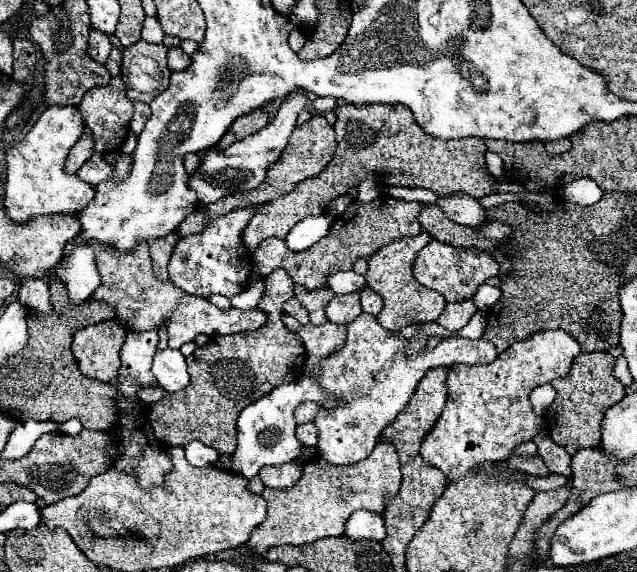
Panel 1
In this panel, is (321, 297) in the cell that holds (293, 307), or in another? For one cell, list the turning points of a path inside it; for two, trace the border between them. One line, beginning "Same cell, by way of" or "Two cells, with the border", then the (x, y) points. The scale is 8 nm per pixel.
Two cells, with the border (294, 297), (296, 299), (299, 299), (300, 303), (303, 303), (304, 307), (308, 310), (309, 322)

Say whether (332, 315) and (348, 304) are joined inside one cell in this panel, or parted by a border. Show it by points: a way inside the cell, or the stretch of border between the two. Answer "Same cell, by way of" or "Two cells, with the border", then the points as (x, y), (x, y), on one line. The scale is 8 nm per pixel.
Same cell, by way of (341, 314)

